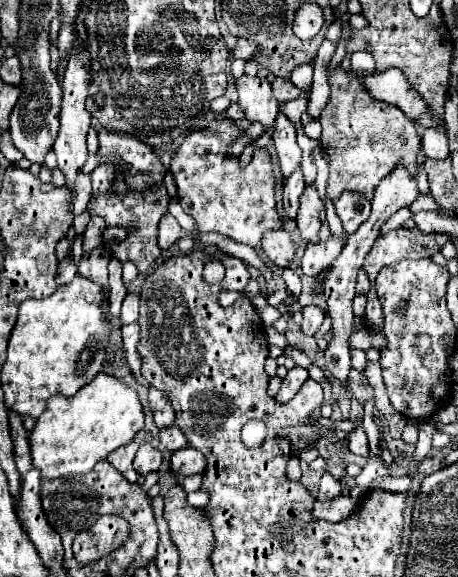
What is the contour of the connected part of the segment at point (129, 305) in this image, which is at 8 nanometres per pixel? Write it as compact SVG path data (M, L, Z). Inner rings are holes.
M128 294L122 304L122 324L130 324L138 318L138 296Z

